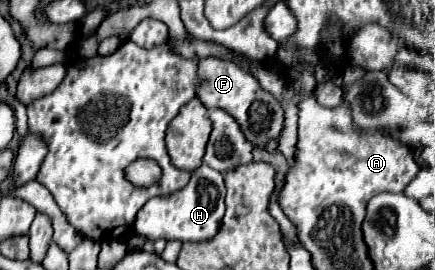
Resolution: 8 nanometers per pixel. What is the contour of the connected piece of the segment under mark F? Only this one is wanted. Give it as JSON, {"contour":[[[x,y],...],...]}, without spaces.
{"contour":[[[207,57],[207,59],[199,59],[197,75],[199,75],[197,99],[207,109],[213,107],[225,109],[241,125],[241,131],[249,143],[263,147],[267,141],[279,139],[285,125],[283,105],[271,93],[265,93],[265,89],[261,89],[259,81],[249,71],[237,67],[231,61]]]}

